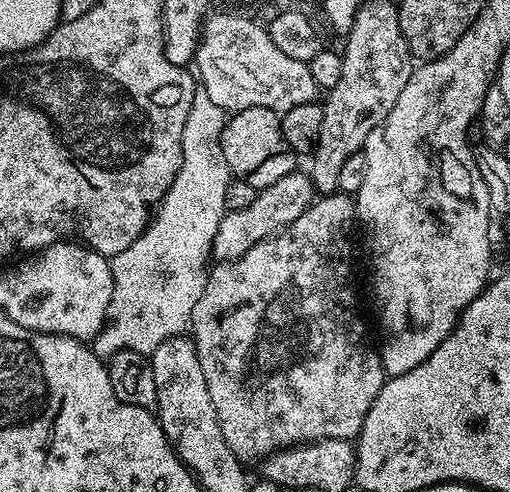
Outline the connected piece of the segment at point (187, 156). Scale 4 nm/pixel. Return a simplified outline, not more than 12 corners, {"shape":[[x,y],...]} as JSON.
{"shape":[[197,86],[182,165],[90,343],[150,357],[191,328],[233,180]]}

